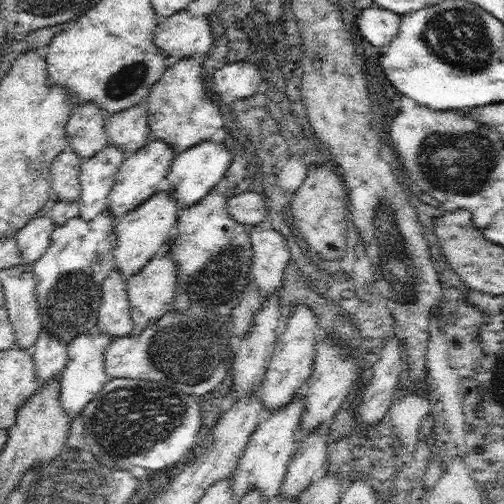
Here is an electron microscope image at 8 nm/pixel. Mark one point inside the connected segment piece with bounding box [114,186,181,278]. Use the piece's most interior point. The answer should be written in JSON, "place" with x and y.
{"place":[142,234]}

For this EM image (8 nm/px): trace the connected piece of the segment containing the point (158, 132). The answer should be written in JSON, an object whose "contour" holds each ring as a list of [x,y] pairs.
{"contour":[[[192,56],[180,58],[152,85],[145,101],[149,112],[151,137],[168,143],[176,153],[186,150],[188,146],[210,140],[218,128],[224,127],[222,113],[214,94],[210,92],[210,88],[204,88],[202,73],[201,59],[194,59]]]}

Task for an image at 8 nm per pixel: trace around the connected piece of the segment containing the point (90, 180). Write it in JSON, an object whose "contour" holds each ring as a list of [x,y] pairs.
{"contour":[[[108,144],[92,158],[83,159],[79,175],[81,194],[78,201],[78,216],[82,219],[92,220],[109,206],[110,192],[125,156],[122,150]]]}

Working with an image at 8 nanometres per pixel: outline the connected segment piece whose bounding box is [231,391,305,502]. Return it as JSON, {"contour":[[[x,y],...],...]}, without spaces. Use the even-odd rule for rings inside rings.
{"contour":[[[301,391],[296,392],[292,402],[288,402],[276,410],[265,411],[256,430],[250,434],[248,444],[246,444],[232,476],[231,489],[239,499],[252,488],[259,490],[266,502],[281,494],[279,488],[287,473],[290,456],[297,448],[298,430],[301,428],[304,409],[305,395],[304,391]]]}

